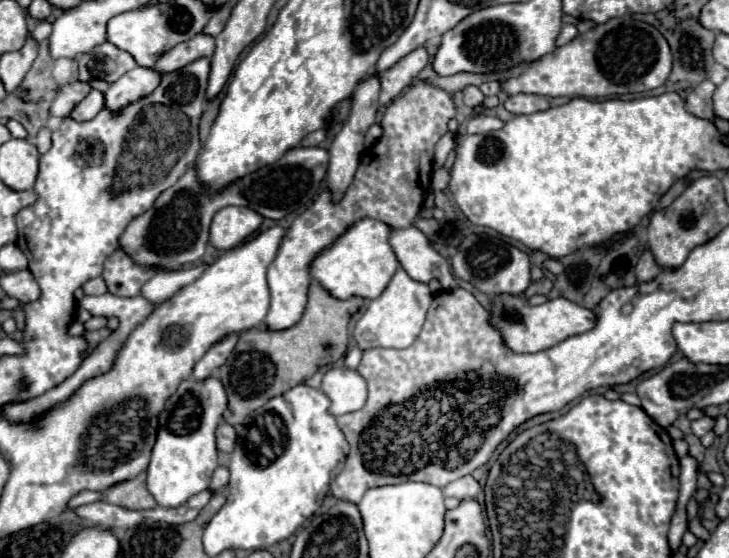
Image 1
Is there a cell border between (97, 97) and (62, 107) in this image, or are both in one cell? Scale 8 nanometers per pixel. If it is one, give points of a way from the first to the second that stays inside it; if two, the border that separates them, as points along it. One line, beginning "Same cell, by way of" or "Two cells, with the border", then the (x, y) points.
Two cells, with the border (70, 117), (71, 112), (91, 93), (92, 89)

